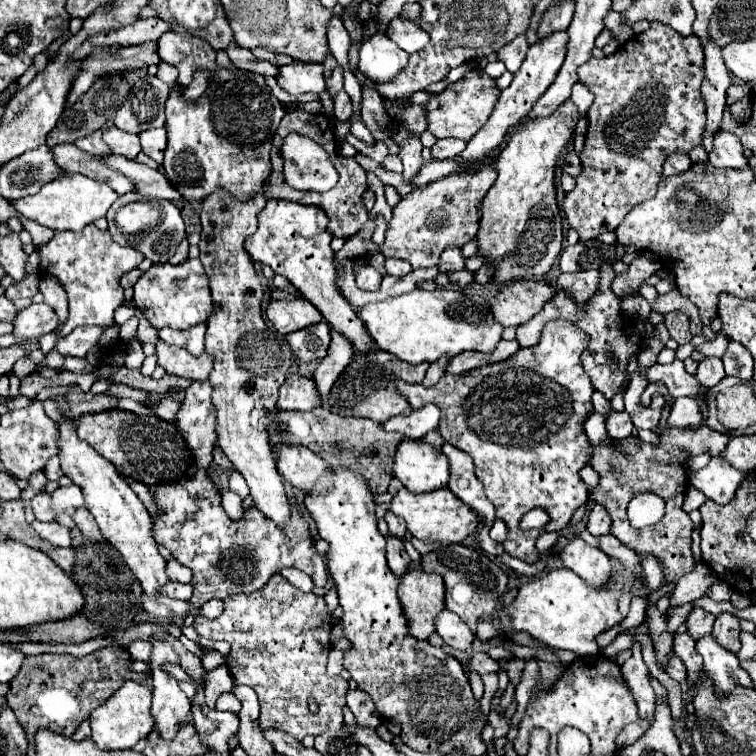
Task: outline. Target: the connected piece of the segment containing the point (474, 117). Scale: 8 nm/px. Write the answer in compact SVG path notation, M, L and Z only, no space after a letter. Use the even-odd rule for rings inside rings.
M470 70L468 76L460 82L456 82L456 86L446 88L444 92L440 92L436 98L432 98L426 108L428 108L428 130L436 136L436 138L460 138L460 140L470 140L490 118L494 104L498 102L500 96L500 88L496 86L496 80L492 80L484 70L476 72Z

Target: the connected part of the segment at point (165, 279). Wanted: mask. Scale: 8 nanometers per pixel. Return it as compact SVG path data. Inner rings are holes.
M198 258L186 260L176 266L154 264L134 284L134 304L156 330L162 330L164 326L170 326L174 330L190 330L196 324L206 322L214 308L212 298L210 298L208 278Z

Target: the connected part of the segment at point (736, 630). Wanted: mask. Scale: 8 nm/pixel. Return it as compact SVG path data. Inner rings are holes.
M726 612L718 614L712 630L714 640L718 640L718 644L722 644L726 650L738 654L740 650L738 634L740 634L740 620L734 614L726 614Z

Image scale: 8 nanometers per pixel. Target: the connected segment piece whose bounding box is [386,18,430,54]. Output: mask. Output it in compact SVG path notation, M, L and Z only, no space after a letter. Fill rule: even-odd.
M394 18L390 24L388 24L388 30L386 34L390 36L390 40L394 40L396 44L400 44L400 48L408 54L414 54L418 50L424 48L424 44L430 40L430 36L418 28L418 26L404 26L402 24L408 24L410 20L402 20L402 18Z

